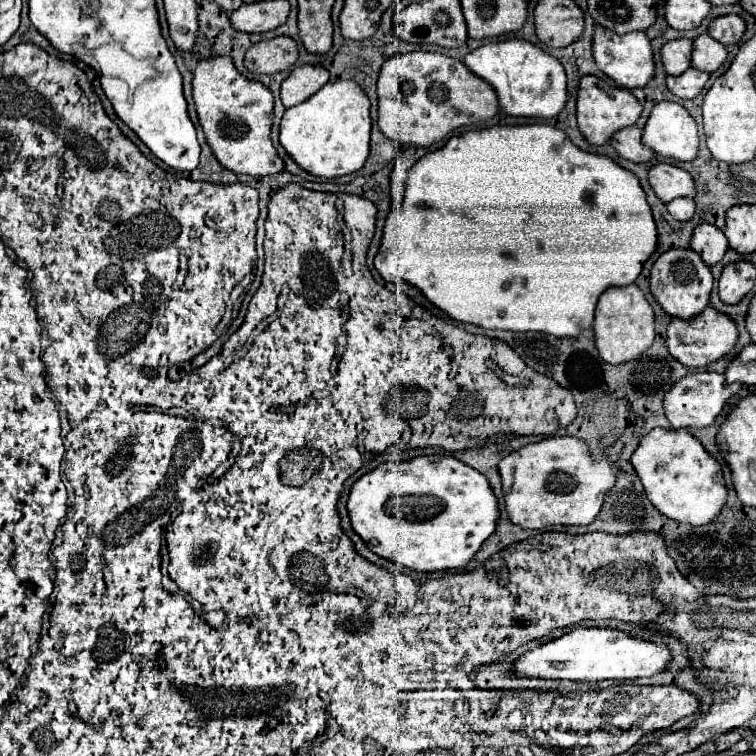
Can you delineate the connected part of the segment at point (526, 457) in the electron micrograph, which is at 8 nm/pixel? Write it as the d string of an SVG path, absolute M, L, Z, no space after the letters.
M550 437L512 451L498 465L506 511L512 523L524 529L548 525L588 525L602 511L608 491L616 485L618 465L608 457L596 459L578 437Z

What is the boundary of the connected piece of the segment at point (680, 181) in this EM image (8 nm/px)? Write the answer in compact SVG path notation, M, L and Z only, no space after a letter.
M654 165L648 173L648 181L656 193L658 199L662 199L664 203L670 203L672 199L678 197L688 197L694 199L696 197L696 183L690 177L690 173L686 173L680 167L674 165Z

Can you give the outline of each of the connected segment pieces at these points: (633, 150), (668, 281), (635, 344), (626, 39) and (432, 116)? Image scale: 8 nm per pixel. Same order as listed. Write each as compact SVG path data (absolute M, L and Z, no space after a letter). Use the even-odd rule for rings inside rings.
M628 127L618 131L610 143L620 157L632 163L648 163L654 157L654 151L642 145L642 131L638 127Z
M670 249L652 267L650 291L670 317L690 321L710 305L712 281L710 267L702 263L700 255L694 255L690 249Z
M636 285L620 287L618 291L606 291L606 295L602 295L602 299L598 301L594 333L596 333L596 347L606 363L622 365L634 361L652 345L656 337L652 305L646 301L644 293Z
M596 27L592 51L594 51L594 61L596 61L598 69L602 73L606 73L608 77L612 77L624 89L644 87L654 79L654 73L656 73L654 53L652 53L646 33L642 33L642 31L632 33L632 35L618 35L614 31L606 31L604 27Z
M402 53L390 57L378 75L378 125L394 141L418 147L430 147L440 143L452 131L476 125L492 119L500 111L496 91L484 79L478 79L462 61L430 53ZM382 79L398 83L396 99L402 101L404 109L382 109Z

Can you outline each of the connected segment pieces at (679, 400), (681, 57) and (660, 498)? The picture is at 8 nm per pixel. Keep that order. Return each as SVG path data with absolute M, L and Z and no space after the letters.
M698 371L698 373L686 375L666 393L666 399L664 399L664 411L672 429L696 431L696 429L706 429L714 425L716 417L722 413L722 407L728 403L730 397L734 397L740 391L740 387L742 387L740 383L724 383L722 375L712 371Z
M682 37L668 43L666 49L662 49L662 63L664 69L670 75L682 75L692 67L692 41Z
M652 429L642 437L630 461L648 499L662 515L692 527L700 527L716 521L722 513L728 499L722 467L690 431Z

